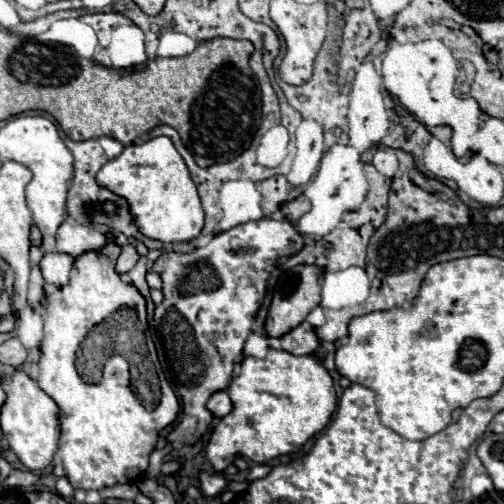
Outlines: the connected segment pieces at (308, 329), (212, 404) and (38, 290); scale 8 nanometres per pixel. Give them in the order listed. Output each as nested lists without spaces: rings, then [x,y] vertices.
[[[302,322],[300,326],[282,334],[280,344],[282,344],[282,350],[292,354],[312,354],[320,346],[320,340],[314,328],[308,322]]]
[[[220,390],[220,392],[212,394],[210,400],[208,400],[208,410],[214,416],[218,416],[218,418],[226,416],[228,412],[232,412],[232,408],[234,408],[234,404],[232,404],[232,400],[230,400],[230,396],[228,396],[226,390]]]
[[[34,266],[32,268],[32,274],[30,274],[30,292],[28,292],[28,302],[32,308],[38,308],[40,306],[40,298],[48,292],[48,286],[40,274],[40,268]]]

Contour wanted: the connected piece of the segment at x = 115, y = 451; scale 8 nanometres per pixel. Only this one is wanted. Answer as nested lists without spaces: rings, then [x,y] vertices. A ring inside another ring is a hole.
[[[108,234],[108,244],[98,250],[82,252],[74,258],[68,284],[54,286],[42,298],[44,338],[40,348],[38,386],[60,408],[60,444],[58,456],[74,488],[100,490],[106,486],[134,482],[148,468],[148,456],[156,448],[162,428],[172,424],[180,412],[178,398],[170,388],[156,348],[148,330],[146,300],[138,288],[124,282],[116,272],[116,260],[122,248],[116,244],[116,234]]]

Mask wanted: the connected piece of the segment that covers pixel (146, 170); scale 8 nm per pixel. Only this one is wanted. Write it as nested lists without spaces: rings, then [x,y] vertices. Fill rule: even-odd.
[[[168,136],[150,138],[140,146],[138,144],[128,144],[118,158],[110,160],[98,172],[96,180],[100,180],[100,184],[104,184],[112,192],[124,196],[130,202],[130,210],[136,216],[136,226],[148,238],[162,240],[162,242],[186,242],[186,240],[196,238],[202,232],[204,210],[202,210],[202,202],[200,202],[200,196],[198,196],[196,184],[192,182],[190,172],[188,172],[188,168],[184,164],[182,156],[178,154],[178,150],[174,148],[174,144],[172,144],[172,140]]]

